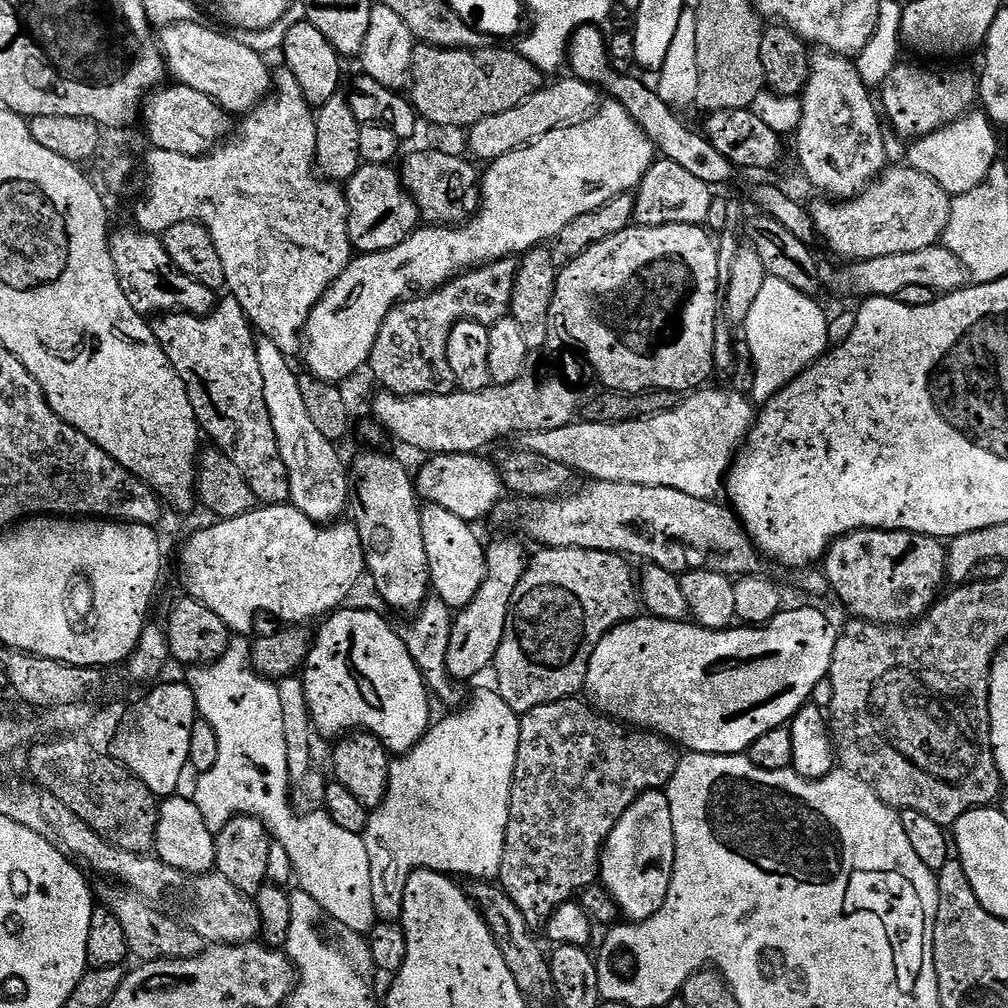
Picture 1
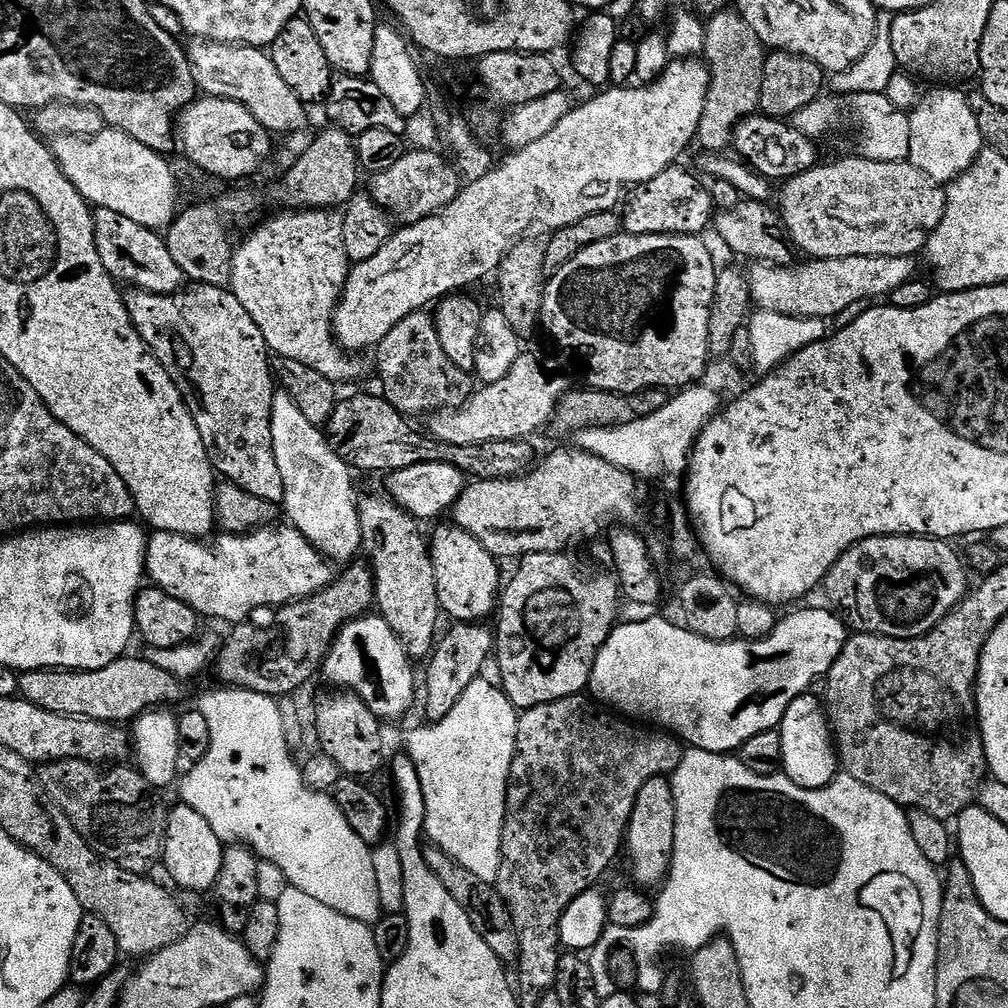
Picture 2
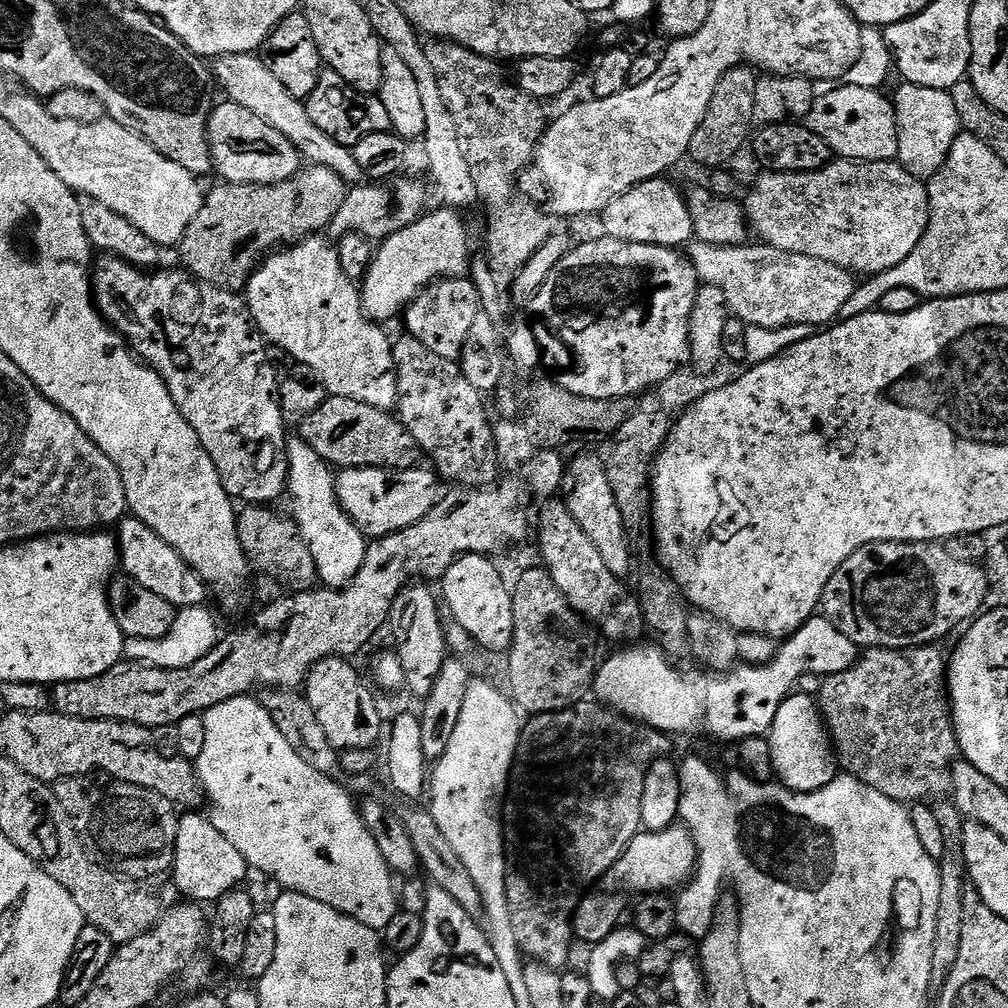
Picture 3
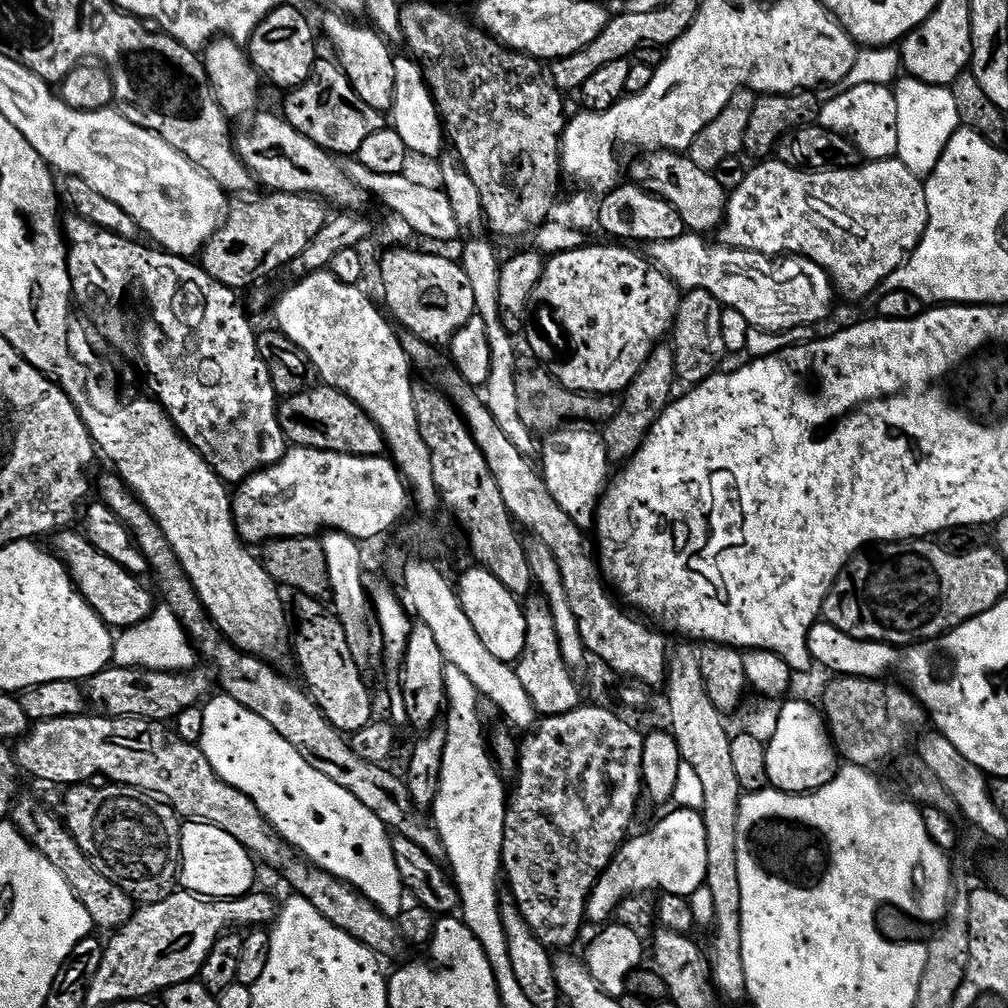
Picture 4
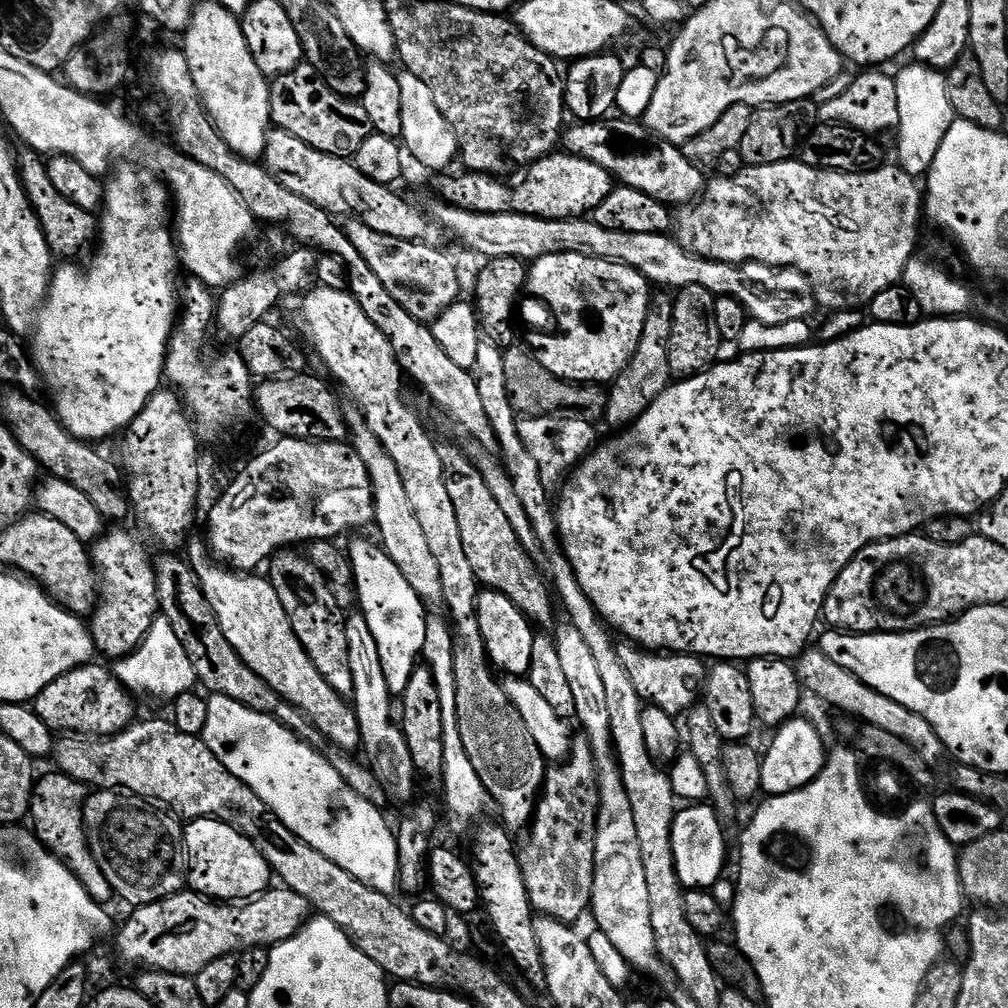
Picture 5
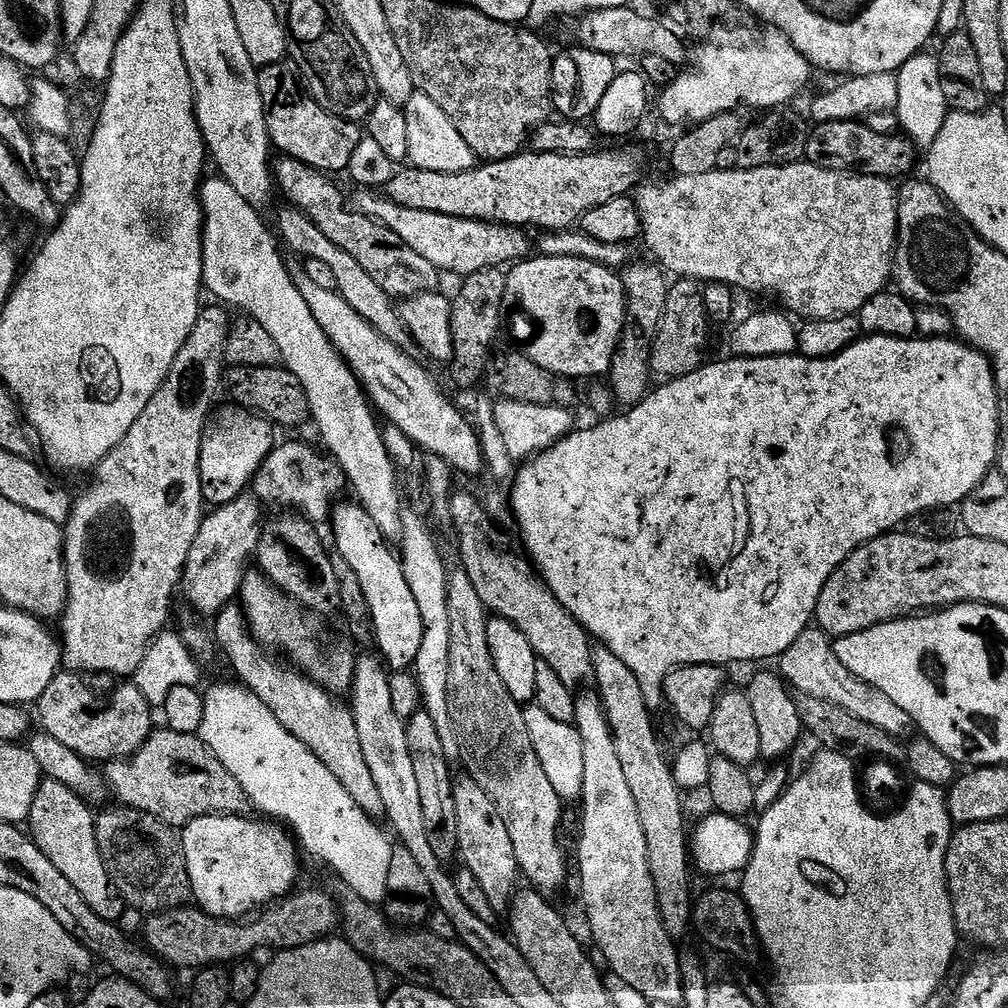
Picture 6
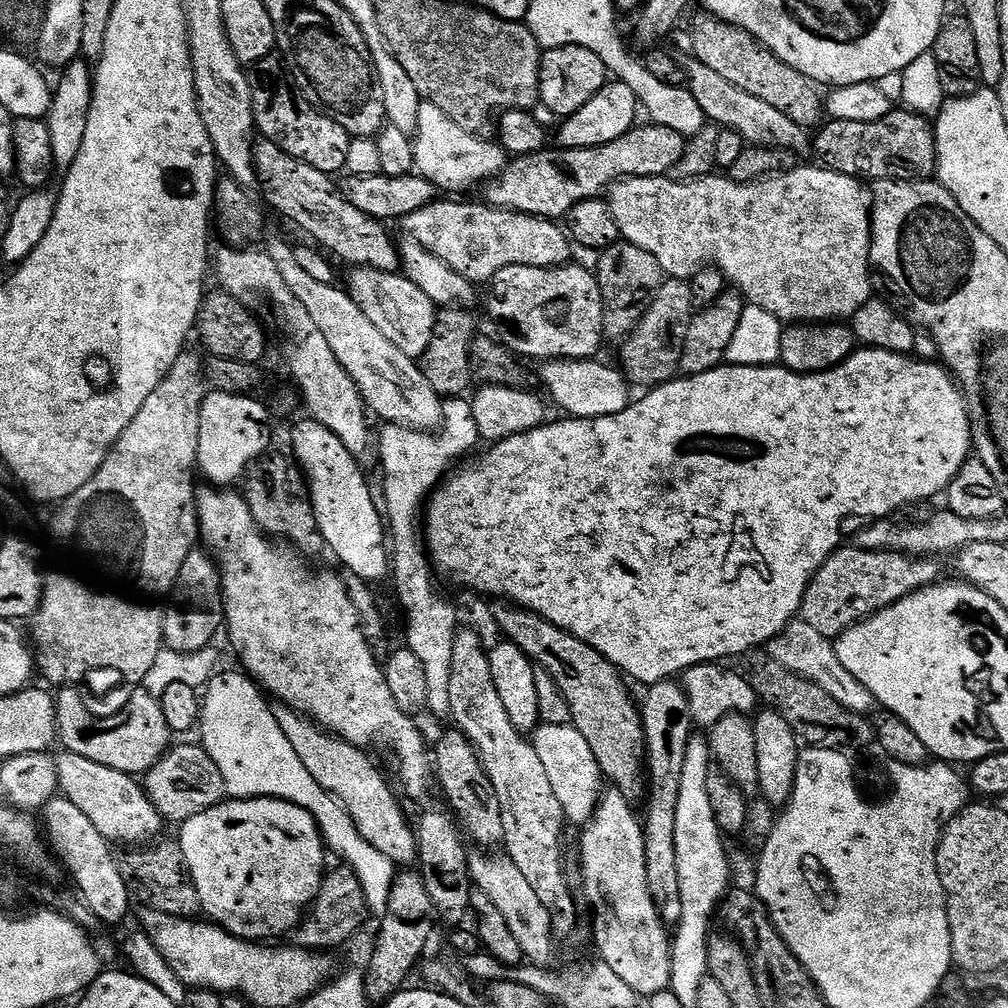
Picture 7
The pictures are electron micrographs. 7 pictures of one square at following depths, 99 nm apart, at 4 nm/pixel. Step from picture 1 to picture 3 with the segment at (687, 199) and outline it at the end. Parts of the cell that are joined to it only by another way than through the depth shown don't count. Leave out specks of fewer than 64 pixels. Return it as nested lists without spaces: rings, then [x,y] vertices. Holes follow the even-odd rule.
[[[657,178],[636,184],[626,190],[602,213],[604,219],[603,235],[610,240],[634,242],[635,244],[653,244],[663,248],[683,249],[693,243],[696,231],[694,218],[690,212],[685,193],[680,193],[676,184],[671,184],[668,178]]]

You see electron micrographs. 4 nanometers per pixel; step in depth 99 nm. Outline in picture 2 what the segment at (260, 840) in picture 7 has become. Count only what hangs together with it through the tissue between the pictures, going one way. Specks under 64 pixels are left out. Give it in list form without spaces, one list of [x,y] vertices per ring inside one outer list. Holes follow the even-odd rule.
[[[183,802],[177,803],[168,814],[168,829],[164,839],[162,864],[168,867],[172,880],[180,888],[189,888],[192,892],[211,893],[216,887],[216,879],[222,870],[225,844],[210,830],[206,818],[198,810],[190,810]]]

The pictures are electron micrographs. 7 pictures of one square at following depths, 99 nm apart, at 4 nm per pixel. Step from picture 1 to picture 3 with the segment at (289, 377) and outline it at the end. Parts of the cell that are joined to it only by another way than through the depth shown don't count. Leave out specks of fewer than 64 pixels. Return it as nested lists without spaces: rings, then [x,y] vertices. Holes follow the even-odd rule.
[[[289,439],[287,495],[292,495],[290,516],[301,530],[301,536],[310,548],[316,563],[319,583],[326,588],[347,588],[348,583],[362,570],[369,541],[359,526],[348,517],[336,493],[337,473],[322,457],[314,452],[306,441]]]

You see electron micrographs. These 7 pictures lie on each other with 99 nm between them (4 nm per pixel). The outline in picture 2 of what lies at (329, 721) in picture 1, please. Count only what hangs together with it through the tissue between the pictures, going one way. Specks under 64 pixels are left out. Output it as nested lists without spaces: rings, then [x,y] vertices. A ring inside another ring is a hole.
[[[369,614],[361,616],[359,620],[352,620],[344,625],[340,633],[336,635],[332,649],[328,651],[328,657],[324,659],[322,665],[322,676],[325,676],[332,684],[337,684],[337,689],[347,690],[351,695],[362,698],[366,706],[375,716],[379,716],[381,721],[400,720],[412,708],[412,703],[418,700],[418,676],[412,673],[413,661],[409,660],[406,650],[402,650],[402,642],[390,630],[390,626],[379,614]]]

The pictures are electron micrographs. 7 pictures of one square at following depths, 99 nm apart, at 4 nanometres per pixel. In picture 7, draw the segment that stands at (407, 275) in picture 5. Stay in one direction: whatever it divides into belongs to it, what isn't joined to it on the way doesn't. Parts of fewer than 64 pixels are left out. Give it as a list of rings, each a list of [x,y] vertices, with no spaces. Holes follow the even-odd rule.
[[[263,138],[255,141],[252,157],[256,163],[256,178],[259,187],[264,187],[265,192],[272,199],[273,210],[281,212],[290,223],[297,224],[306,235],[313,236],[317,240],[313,241],[325,253],[331,254],[337,261],[345,260],[348,266],[377,268],[383,272],[395,272],[401,267],[400,249],[397,241],[395,239],[392,241],[391,234],[384,229],[387,227],[381,221],[362,214],[362,210],[358,210],[358,206],[350,203],[344,197],[341,185],[339,183],[335,184],[332,181],[335,179],[329,173],[314,170],[314,166],[286,154],[286,150],[274,146],[274,142]]]

